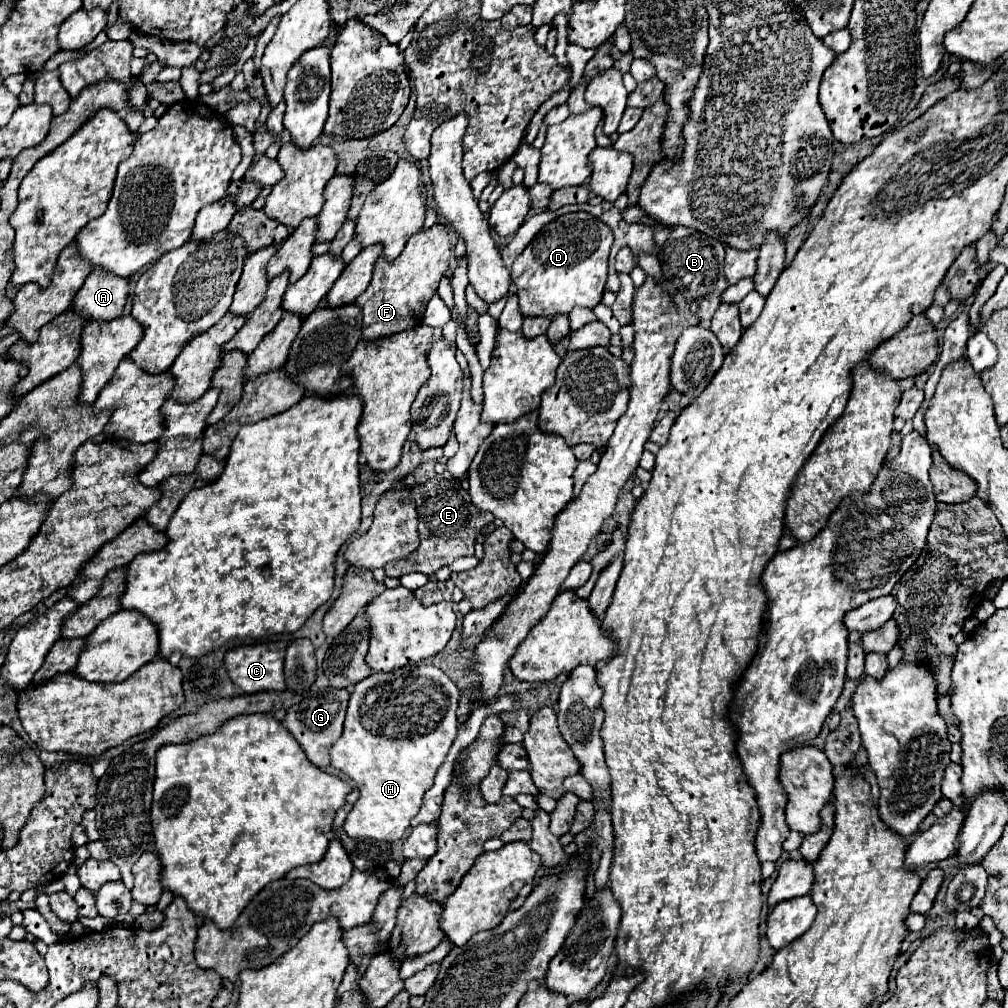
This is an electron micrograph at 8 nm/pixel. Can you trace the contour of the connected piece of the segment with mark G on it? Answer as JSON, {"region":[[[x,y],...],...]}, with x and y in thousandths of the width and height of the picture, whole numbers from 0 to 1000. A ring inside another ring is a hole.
{"region":[[[326,681],[326,683],[318,685],[314,690],[303,692],[297,700],[291,700],[285,706],[283,714],[281,714],[285,724],[289,724],[289,728],[295,732],[295,736],[301,740],[305,752],[316,762],[322,762],[322,760],[328,758],[326,742],[336,734],[336,730],[340,726],[344,696],[346,696],[346,687],[344,685],[336,685],[336,683]]]}

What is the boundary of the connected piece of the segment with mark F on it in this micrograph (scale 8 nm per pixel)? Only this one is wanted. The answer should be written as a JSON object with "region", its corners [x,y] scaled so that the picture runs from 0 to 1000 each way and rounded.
{"region":[[[439,220],[420,226],[408,234],[392,260],[384,260],[378,254],[372,262],[372,272],[366,286],[352,298],[352,302],[360,308],[360,337],[374,337],[418,321],[424,300],[434,290],[438,276],[443,272],[445,258],[447,240]]]}

